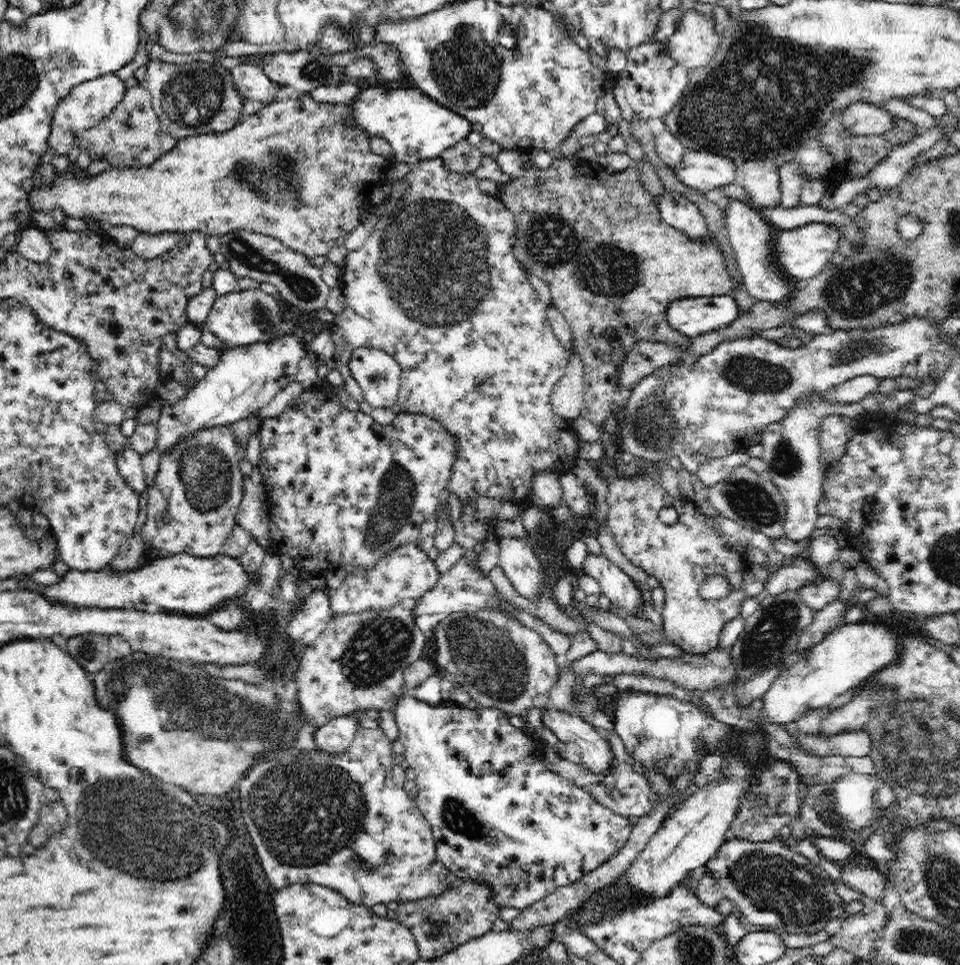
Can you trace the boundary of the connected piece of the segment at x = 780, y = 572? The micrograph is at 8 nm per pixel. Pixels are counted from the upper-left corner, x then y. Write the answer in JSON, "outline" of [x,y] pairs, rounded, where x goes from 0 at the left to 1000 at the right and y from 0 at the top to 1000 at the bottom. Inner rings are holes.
{"outline":[[[831,579],[827,584],[811,589],[802,595],[800,603],[796,605],[796,613],[800,618],[808,619],[819,611],[833,611],[842,605],[850,606],[850,592],[843,579]]]}

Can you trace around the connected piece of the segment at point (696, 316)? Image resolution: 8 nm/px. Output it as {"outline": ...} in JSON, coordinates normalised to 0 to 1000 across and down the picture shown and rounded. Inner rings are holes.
{"outline":[[[753,305],[752,307],[728,307],[722,310],[711,308],[699,313],[697,321],[694,323],[697,335],[710,347],[719,350],[743,347],[744,344],[751,343],[751,340],[759,339],[760,336],[767,334],[771,325],[767,311],[758,305]]]}

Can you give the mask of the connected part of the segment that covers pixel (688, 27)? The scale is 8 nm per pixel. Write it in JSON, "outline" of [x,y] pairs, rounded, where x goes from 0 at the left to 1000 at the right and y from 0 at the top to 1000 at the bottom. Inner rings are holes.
{"outline":[[[721,8],[711,12],[704,31],[694,40],[693,48],[706,66],[721,72],[740,66],[752,40],[744,32],[742,19]]]}

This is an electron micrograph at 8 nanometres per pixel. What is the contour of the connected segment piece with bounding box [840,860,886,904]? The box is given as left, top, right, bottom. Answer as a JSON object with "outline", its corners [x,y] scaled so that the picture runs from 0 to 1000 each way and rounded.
{"outline":[[[883,891],[875,897],[875,905],[882,918],[899,925],[911,937],[919,936],[921,933],[923,911],[921,911],[921,907],[915,905],[914,901],[898,899],[893,897],[891,893]]]}

